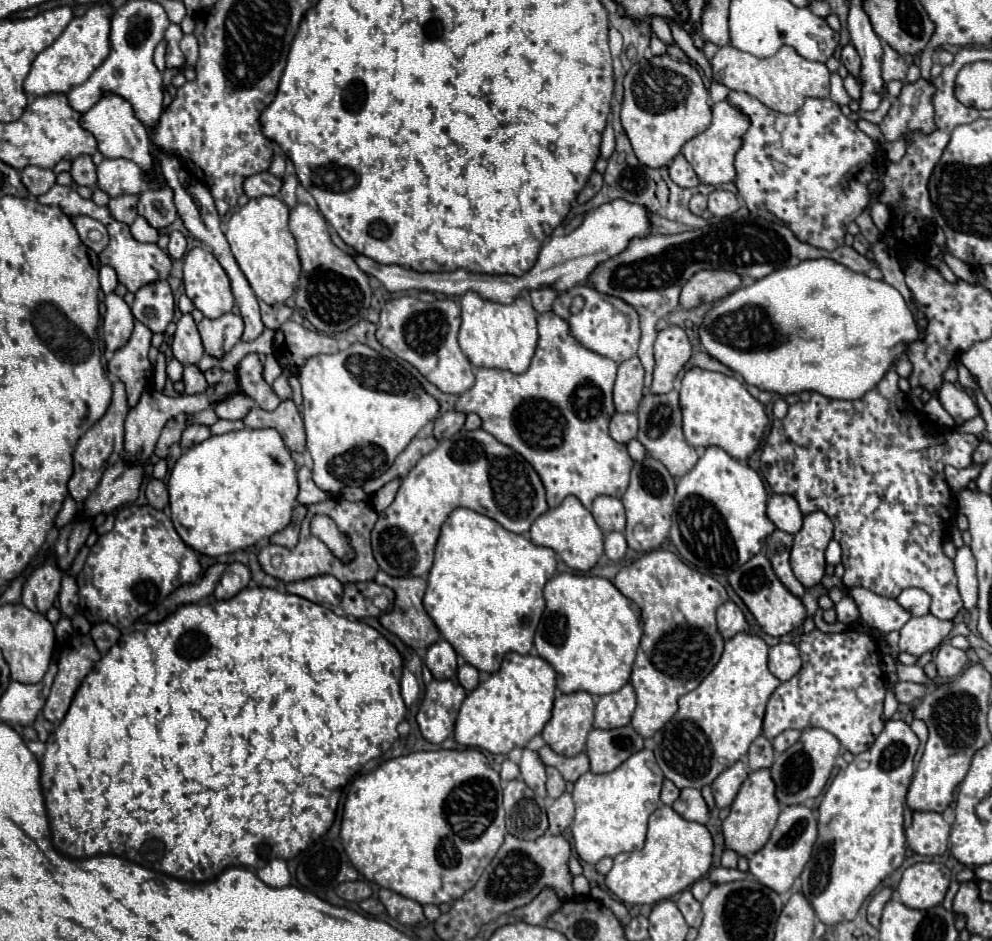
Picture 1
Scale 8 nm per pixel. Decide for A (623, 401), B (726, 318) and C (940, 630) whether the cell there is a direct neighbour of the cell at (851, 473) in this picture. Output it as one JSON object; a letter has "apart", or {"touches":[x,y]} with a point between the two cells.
{"A":"apart","B":{"touches":[855,398]},"C":{"touches":[941,618]}}

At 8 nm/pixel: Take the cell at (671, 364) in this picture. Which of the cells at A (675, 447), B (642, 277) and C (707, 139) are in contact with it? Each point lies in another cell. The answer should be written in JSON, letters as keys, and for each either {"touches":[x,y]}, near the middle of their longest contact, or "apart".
{"A":{"touches":[662,393]},"B":{"touches":[653,357]},"C":"apart"}

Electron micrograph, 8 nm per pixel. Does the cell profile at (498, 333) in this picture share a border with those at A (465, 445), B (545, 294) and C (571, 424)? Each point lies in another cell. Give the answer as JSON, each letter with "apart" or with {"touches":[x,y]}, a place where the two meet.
{"A":"apart","B":{"touches":[532,303]},"C":{"touches":[530,359]}}

